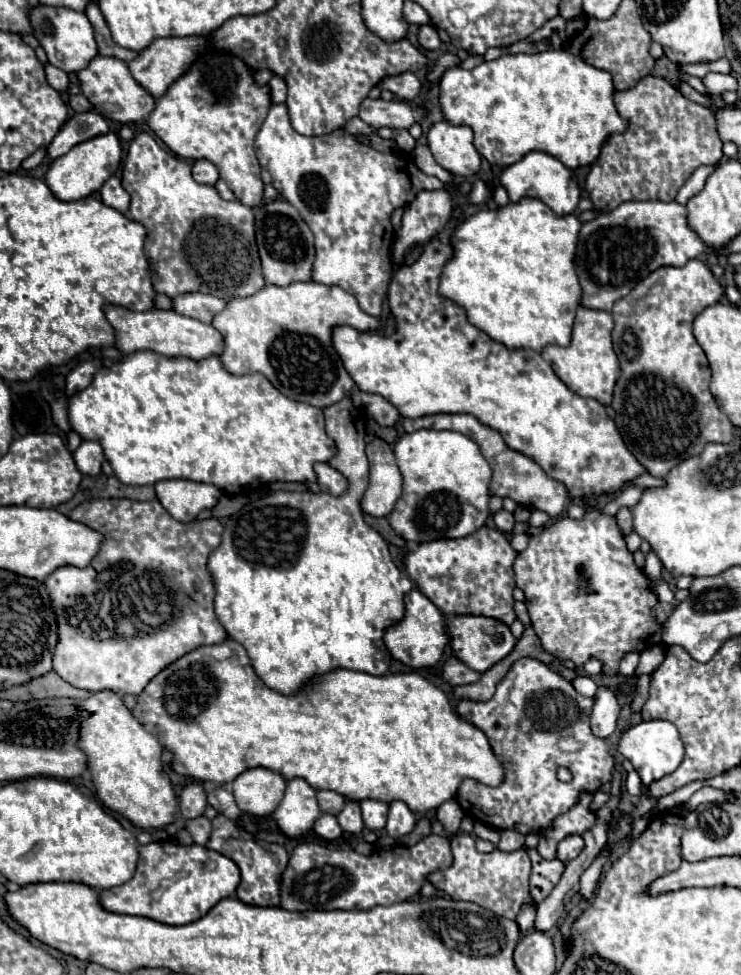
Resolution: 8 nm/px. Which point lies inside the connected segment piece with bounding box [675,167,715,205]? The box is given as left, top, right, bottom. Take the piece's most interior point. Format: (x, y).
(696, 182)

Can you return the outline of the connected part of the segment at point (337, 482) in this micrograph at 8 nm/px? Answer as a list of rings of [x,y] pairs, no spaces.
[[[315,463],[313,469],[317,473],[317,483],[319,483],[321,491],[329,491],[333,495],[345,493],[347,479],[339,471],[335,471],[331,465],[327,465],[327,463]]]

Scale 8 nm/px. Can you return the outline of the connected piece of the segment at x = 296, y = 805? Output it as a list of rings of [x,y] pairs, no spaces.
[[[291,779],[285,787],[285,797],[273,813],[273,819],[281,831],[289,837],[307,833],[321,817],[321,809],[315,799],[315,789],[305,779]]]

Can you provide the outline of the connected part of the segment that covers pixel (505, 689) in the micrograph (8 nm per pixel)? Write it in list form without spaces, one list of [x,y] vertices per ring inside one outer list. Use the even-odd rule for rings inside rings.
[[[519,659],[511,665],[509,673],[499,681],[495,695],[489,701],[459,701],[455,713],[465,719],[467,723],[475,725],[485,733],[485,737],[491,743],[491,749],[495,757],[501,761],[505,769],[505,777],[501,785],[487,787],[483,783],[477,783],[473,779],[463,779],[457,791],[457,803],[465,811],[465,815],[481,821],[483,825],[505,831],[513,829],[517,833],[531,833],[531,831],[543,831],[549,829],[555,821],[555,817],[567,813],[573,805],[577,805],[581,793],[595,793],[605,783],[611,781],[611,769],[615,765],[613,755],[609,753],[609,745],[605,739],[599,739],[593,735],[589,725],[589,715],[593,709],[593,699],[583,697],[575,691],[575,687],[563,679],[559,673],[551,671],[545,663],[537,659]],[[557,767],[567,767],[573,773],[571,783],[561,783],[555,777]]]

